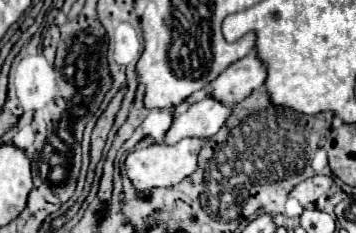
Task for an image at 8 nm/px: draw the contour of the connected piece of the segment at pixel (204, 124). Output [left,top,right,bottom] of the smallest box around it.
[163,97,231,145]

